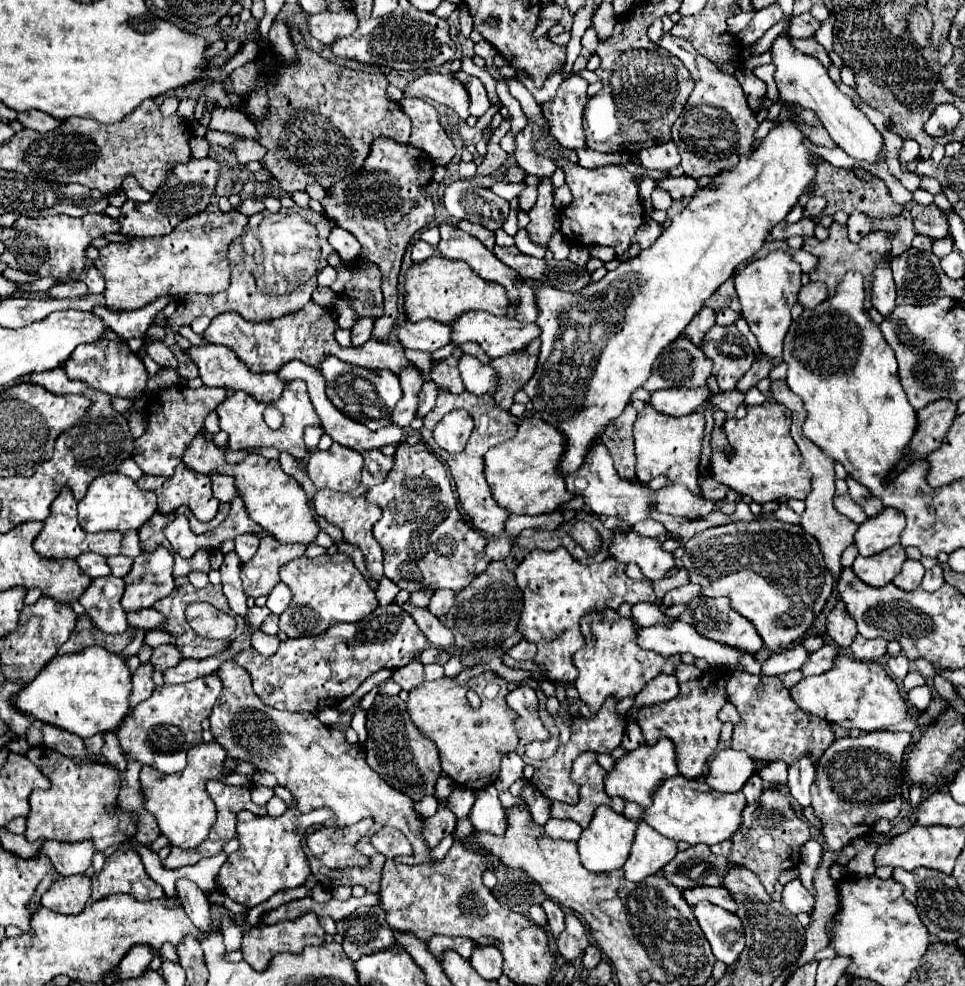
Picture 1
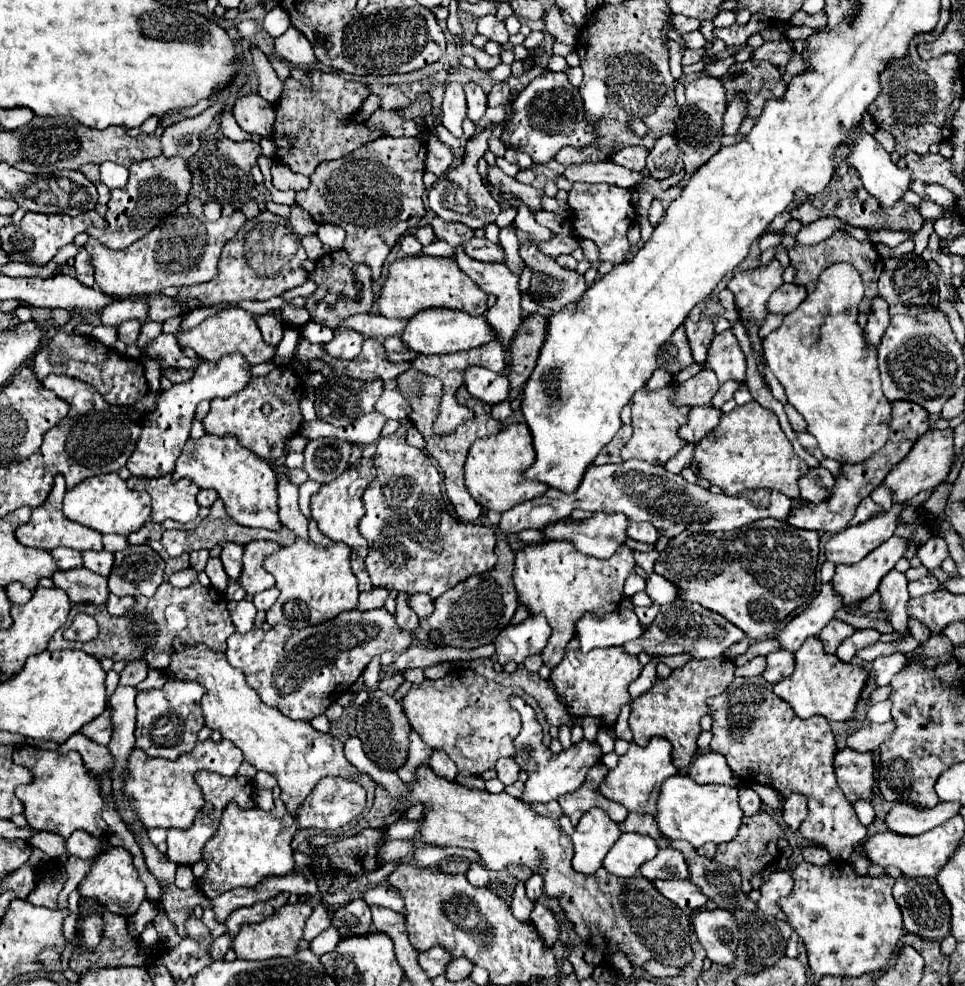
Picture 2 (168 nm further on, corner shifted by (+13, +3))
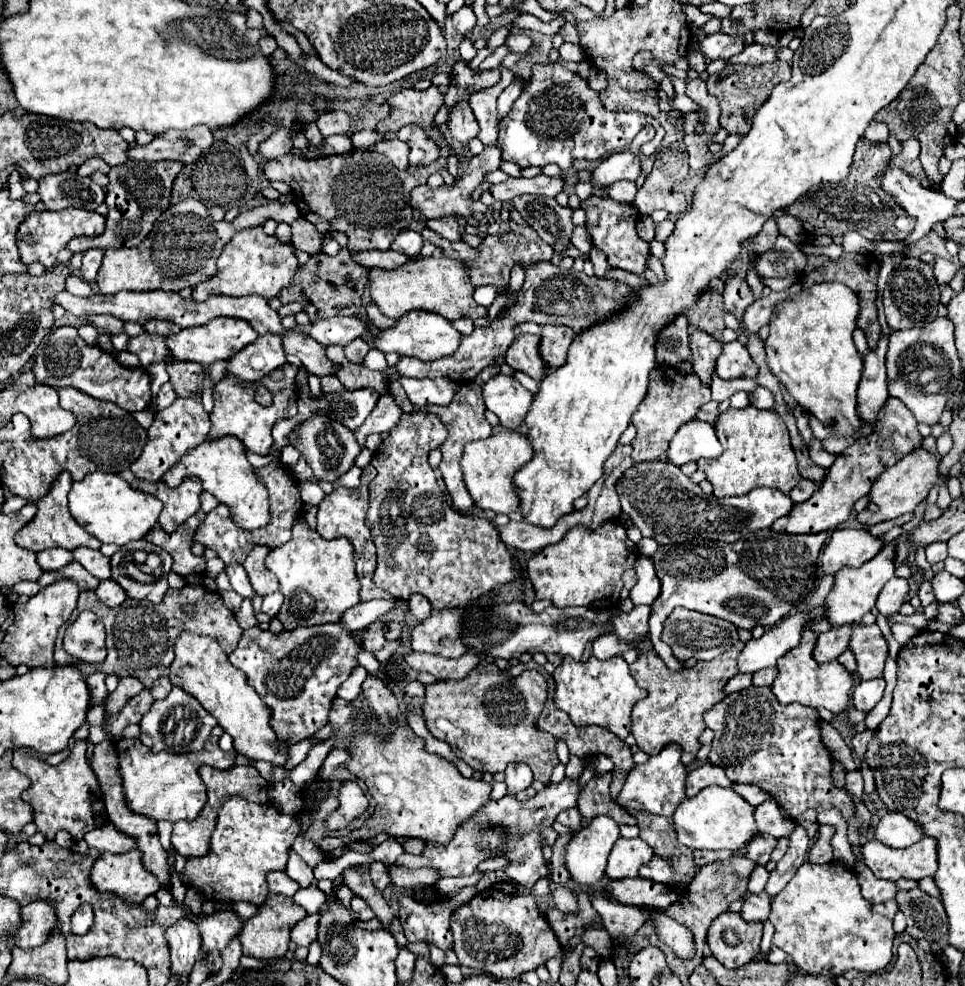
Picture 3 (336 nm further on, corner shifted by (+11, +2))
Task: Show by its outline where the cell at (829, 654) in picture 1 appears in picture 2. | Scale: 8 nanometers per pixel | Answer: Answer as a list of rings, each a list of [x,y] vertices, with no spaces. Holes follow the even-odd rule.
[[[771,652],[767,654],[767,666],[763,670],[763,678],[771,684],[777,684],[781,678],[789,676],[793,672],[793,654],[789,652]]]

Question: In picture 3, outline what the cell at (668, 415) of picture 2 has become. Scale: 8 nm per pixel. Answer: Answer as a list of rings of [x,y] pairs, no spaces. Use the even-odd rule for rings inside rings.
[[[655,367],[651,373],[647,395],[631,419],[631,423],[637,427],[637,437],[631,443],[633,461],[665,459],[665,449],[669,449],[669,441],[679,429],[679,425],[695,419],[697,409],[707,401],[711,401],[709,385],[705,385],[695,373],[681,375],[675,367]]]

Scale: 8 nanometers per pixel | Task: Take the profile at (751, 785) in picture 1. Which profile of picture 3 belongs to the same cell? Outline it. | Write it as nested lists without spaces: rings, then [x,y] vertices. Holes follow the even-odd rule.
[[[765,801],[755,807],[755,823],[757,823],[759,833],[767,833],[775,839],[787,837],[793,831],[793,823],[781,817],[779,807],[773,801]]]

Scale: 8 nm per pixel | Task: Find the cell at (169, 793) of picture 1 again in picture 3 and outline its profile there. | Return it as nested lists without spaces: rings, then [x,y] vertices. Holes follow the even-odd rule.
[[[209,737],[205,747],[197,753],[173,755],[173,753],[153,753],[139,739],[121,739],[115,741],[119,755],[119,771],[123,777],[123,791],[127,805],[133,813],[145,815],[153,821],[193,821],[207,803],[207,791],[197,775],[201,765],[215,765],[213,761],[235,761],[235,751],[221,751],[217,737]]]

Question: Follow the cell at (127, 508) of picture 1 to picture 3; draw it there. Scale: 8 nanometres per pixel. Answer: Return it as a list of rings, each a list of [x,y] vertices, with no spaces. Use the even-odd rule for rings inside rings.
[[[97,471],[89,473],[83,481],[73,483],[73,489],[69,491],[69,511],[73,519],[99,541],[121,547],[129,541],[145,537],[155,527],[161,513],[161,501],[149,493],[131,489],[129,483],[115,473]]]

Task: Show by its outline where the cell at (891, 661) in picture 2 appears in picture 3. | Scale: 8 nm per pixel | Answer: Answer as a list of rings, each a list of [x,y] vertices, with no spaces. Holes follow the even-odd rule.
[[[875,677],[869,681],[861,681],[857,685],[857,689],[853,691],[853,705],[859,711],[871,711],[875,707],[875,703],[883,697],[883,689],[885,689],[885,679]]]

